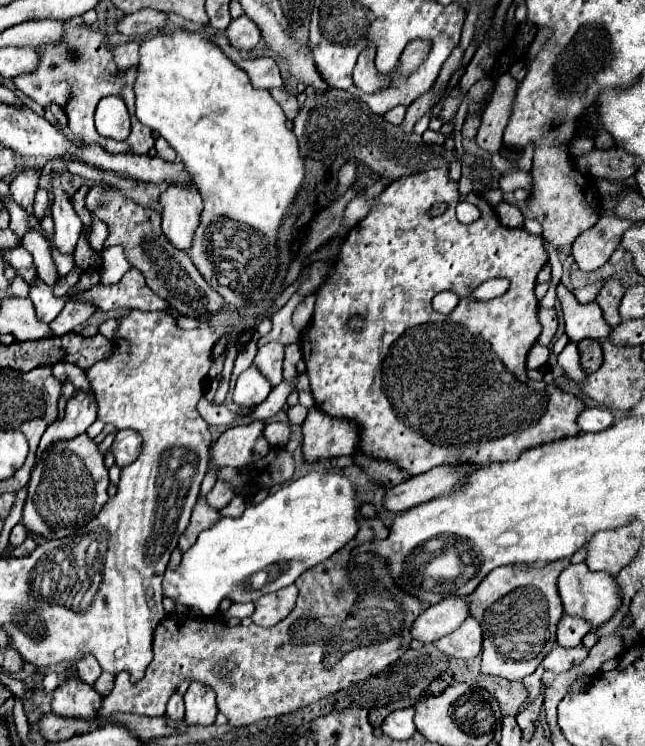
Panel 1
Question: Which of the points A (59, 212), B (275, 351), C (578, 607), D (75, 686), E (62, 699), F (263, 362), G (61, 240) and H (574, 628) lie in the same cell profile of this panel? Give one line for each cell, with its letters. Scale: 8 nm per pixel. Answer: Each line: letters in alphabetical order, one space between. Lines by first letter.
A G
B F
C
D E
H

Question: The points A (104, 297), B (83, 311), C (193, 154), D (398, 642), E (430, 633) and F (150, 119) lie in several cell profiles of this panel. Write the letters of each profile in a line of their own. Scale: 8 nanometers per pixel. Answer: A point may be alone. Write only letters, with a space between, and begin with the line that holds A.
A
B
C F
D
E

